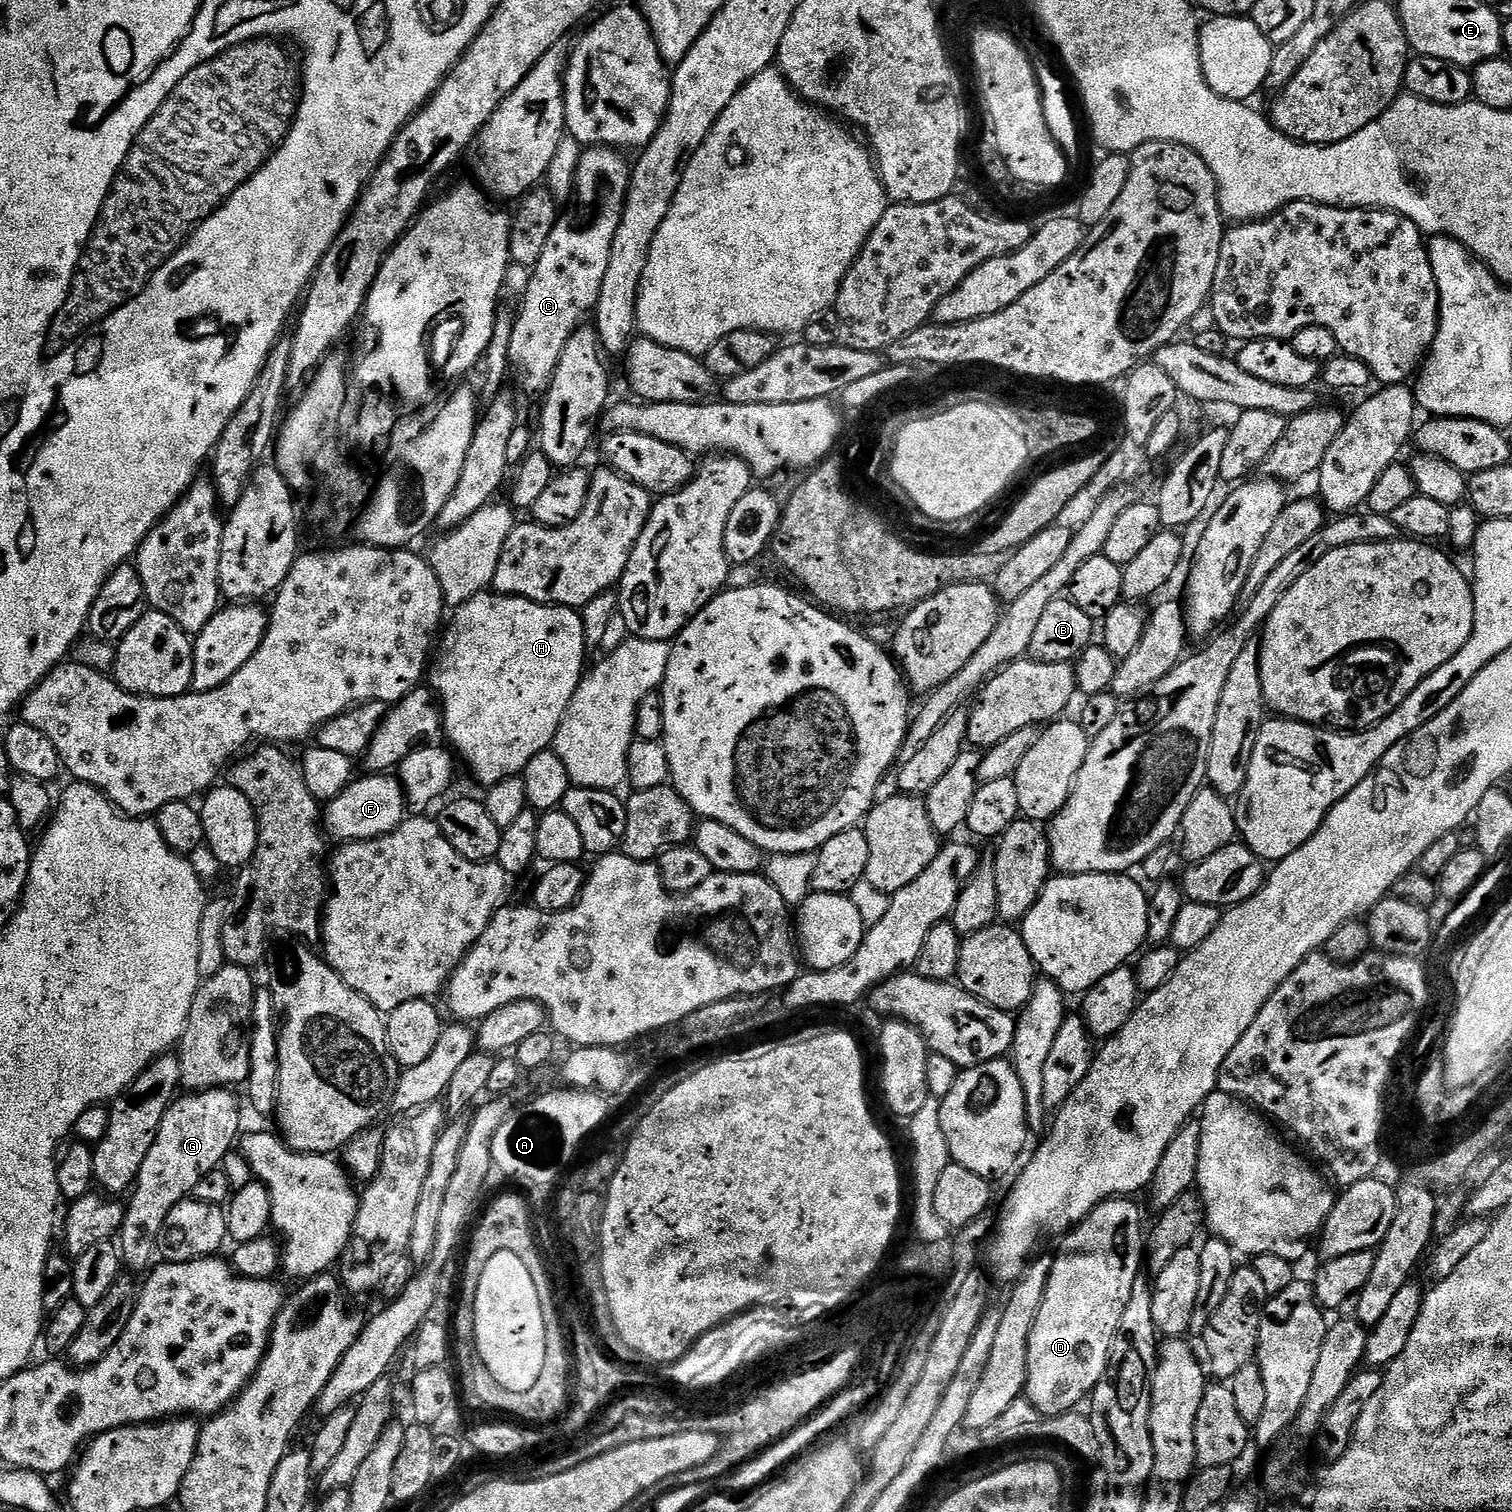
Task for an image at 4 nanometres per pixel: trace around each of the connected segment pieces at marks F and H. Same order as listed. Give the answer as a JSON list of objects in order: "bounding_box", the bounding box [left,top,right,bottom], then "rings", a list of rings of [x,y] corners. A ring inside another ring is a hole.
[{"bounding_box":[322,774,408,842],"rings":[[[364,774],[364,777],[353,779],[333,800],[327,801],[322,812],[322,828],[329,837],[336,842],[351,842],[354,840],[373,840],[379,836],[390,834],[403,822],[408,812],[408,801],[404,798],[404,791],[399,779],[392,774]]]},{"bounding_box":[430,590,586,786],"rings":[[[492,590],[479,592],[474,598],[466,601],[462,607],[455,609],[451,616],[452,625],[449,628],[447,625],[443,629],[442,639],[439,641],[438,651],[435,653],[434,663],[430,668],[430,680],[432,676],[430,687],[438,697],[438,703],[442,709],[442,732],[445,737],[448,735],[449,742],[447,741],[447,743],[450,745],[451,751],[463,763],[464,760],[468,763],[468,768],[478,783],[484,784],[483,786],[491,786],[508,780],[512,776],[520,776],[524,771],[526,762],[530,762],[530,758],[534,758],[534,754],[549,751],[553,747],[558,726],[570,706],[570,698],[574,698],[576,687],[579,686],[586,671],[586,663],[584,664],[586,645],[582,618],[579,611],[574,608],[561,608],[554,604],[539,604],[521,596],[501,596]]]}]

